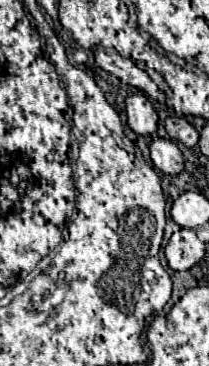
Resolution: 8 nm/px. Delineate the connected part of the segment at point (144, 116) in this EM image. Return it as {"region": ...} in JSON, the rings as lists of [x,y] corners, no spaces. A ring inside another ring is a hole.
{"region":[[[138,92],[126,98],[126,114],[128,114],[128,126],[138,136],[152,136],[158,130],[158,114],[150,100]]]}

